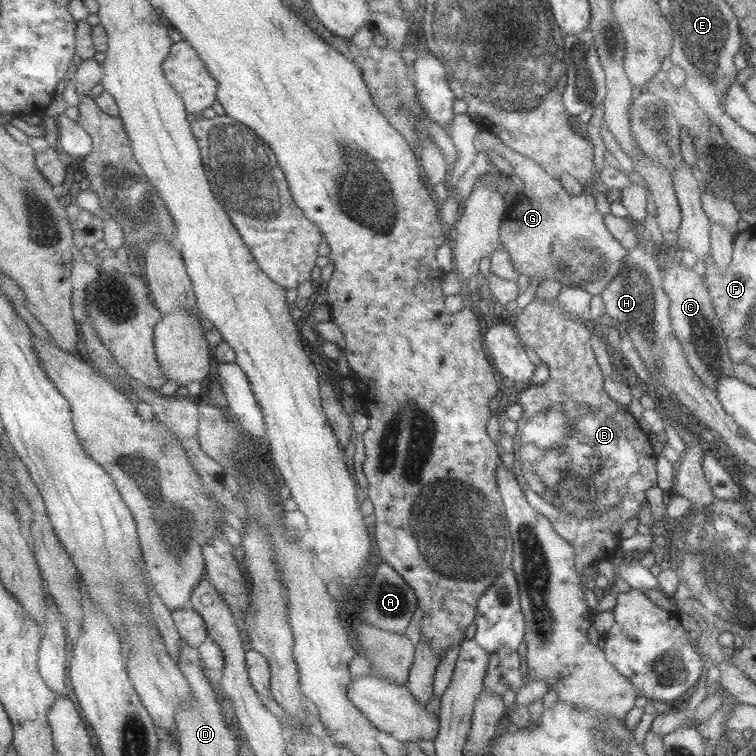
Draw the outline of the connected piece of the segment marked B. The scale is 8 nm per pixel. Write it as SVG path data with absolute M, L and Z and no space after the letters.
M556 299L549 303L541 303L541 301L532 300L525 308L521 310L521 314L512 319L512 325L516 328L517 336L525 343L525 346L529 346L535 354L537 354L542 362L549 370L549 380L543 382L541 385L530 385L516 389L518 401L522 408L522 415L519 420L516 420L516 431L512 436L512 454L515 456L515 462L513 464L513 471L516 480L519 482L520 487L524 491L524 496L527 501L541 516L548 517L548 520L552 524L552 528L561 537L564 537L566 541L575 549L575 569L578 573L583 570L589 564L595 564L602 560L611 560L615 552L619 547L619 533L621 527L628 520L636 518L639 508L642 506L649 506L647 498L645 497L645 490L656 486L656 455L651 447L651 441L647 438L647 434L639 428L638 420L636 420L623 405L617 404L614 400L609 398L609 395L605 394L603 388L603 377L595 362L595 356L593 350L589 345L589 334L591 330L588 330L584 326L583 320L567 313L559 307Z

